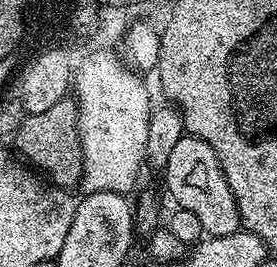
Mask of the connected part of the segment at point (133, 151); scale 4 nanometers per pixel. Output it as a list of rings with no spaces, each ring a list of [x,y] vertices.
[[[104,50],[101,54],[92,54],[84,63],[79,63],[74,74],[74,94],[78,99],[78,109],[80,111],[80,143],[84,153],[84,177],[82,179],[82,190],[84,194],[94,192],[114,192],[125,196],[131,195],[131,190],[135,188],[136,181],[140,178],[140,165],[145,165],[146,159],[146,138],[147,124],[149,117],[149,107],[140,106],[137,110],[131,110],[128,106],[112,107],[110,103],[98,103],[103,98],[144,98],[148,90],[144,87],[144,82],[139,73],[133,70],[119,53],[111,54]]]

